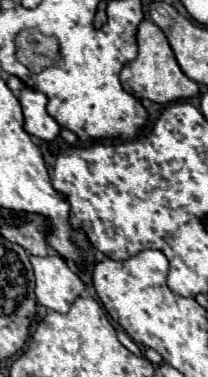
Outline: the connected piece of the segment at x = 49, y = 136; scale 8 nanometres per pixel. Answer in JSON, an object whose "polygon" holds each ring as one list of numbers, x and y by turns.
{"polygon":[[23,88,19,100,23,106,23,116,25,116,25,132,41,140,55,140,61,132,61,126,57,126,55,118,49,118,49,112,45,110,47,106,45,94]]}

